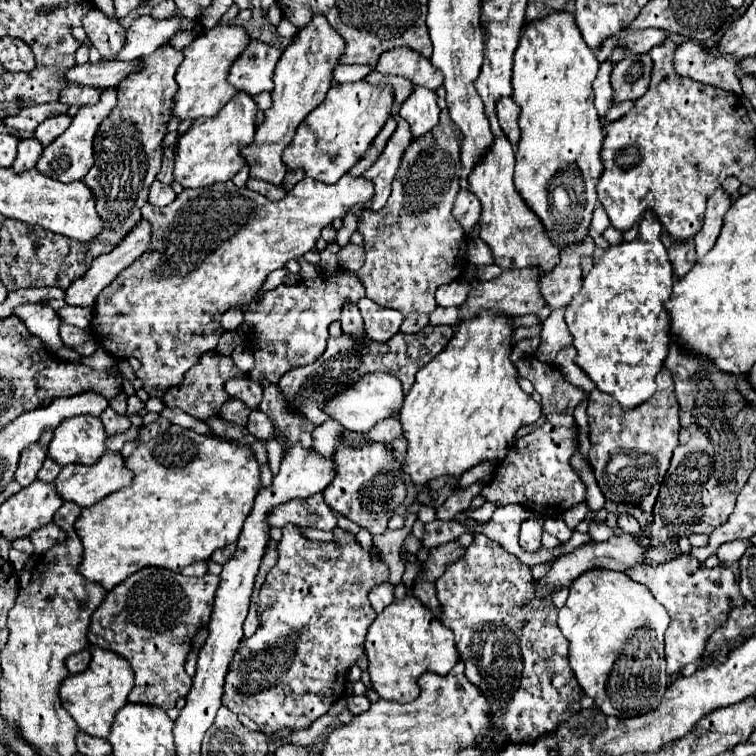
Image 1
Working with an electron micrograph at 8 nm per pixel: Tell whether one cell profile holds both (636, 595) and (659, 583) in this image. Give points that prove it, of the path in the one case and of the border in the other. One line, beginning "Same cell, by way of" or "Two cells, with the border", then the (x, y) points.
Two cells, with the border (625, 571), (626, 576), (629, 576), (630, 580), (646, 587), (647, 591), (650, 591), (650, 594), (666, 607), (670, 623), (664, 634), (665, 642)

